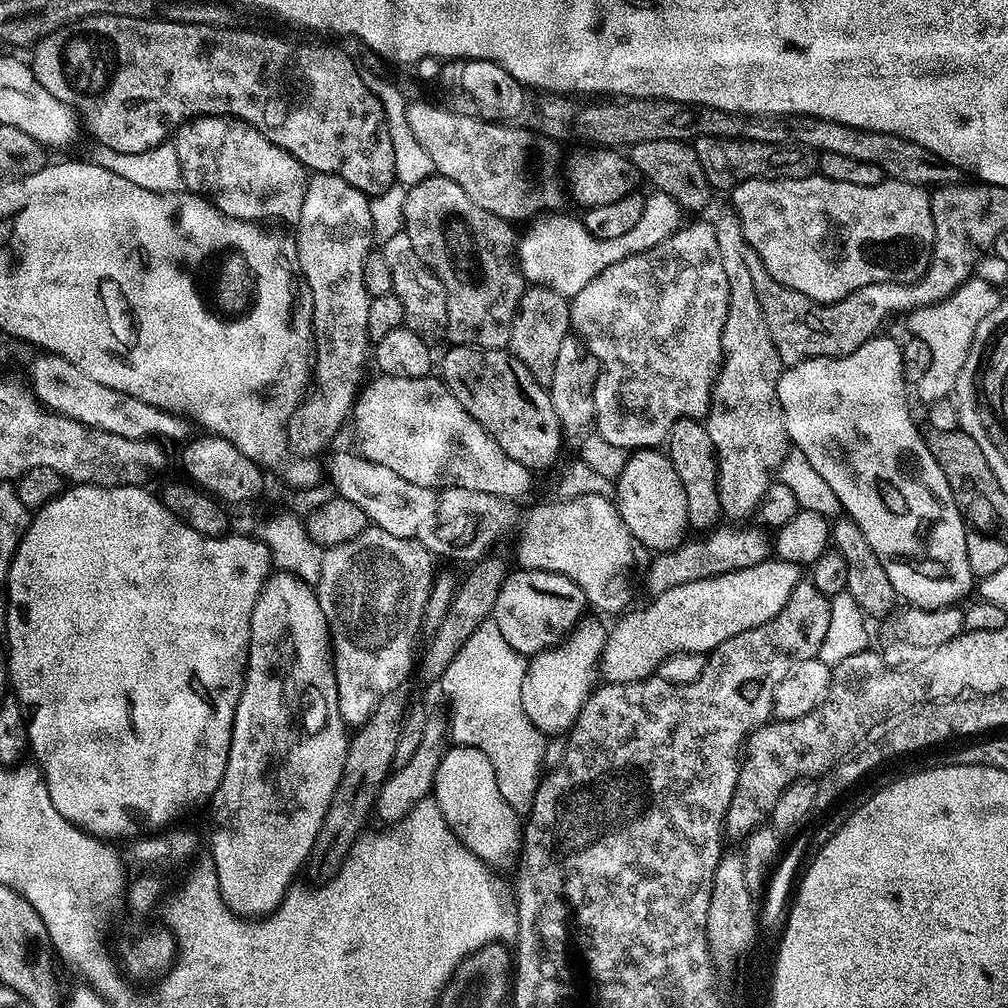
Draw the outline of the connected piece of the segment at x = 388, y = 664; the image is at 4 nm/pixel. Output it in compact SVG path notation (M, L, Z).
M369 526L365 532L358 534L350 542L342 542L333 548L324 549L324 557L322 558L322 574L318 578L318 582L314 585L314 591L318 602L322 606L322 614L326 614L326 622L328 623L328 634L332 642L332 662L336 666L336 685L338 686L338 710L340 716L344 720L345 725L359 726L366 722L366 718L370 718L370 714L374 714L374 706L378 706L380 699L386 694L393 692L395 688L405 687L407 676L411 677L414 672L414 653L416 648L416 635L420 632L420 623L426 620L428 610L428 591L432 588L434 579L434 571L432 572L432 563L434 557L432 553L426 550L426 546L422 546L418 542L414 542L410 538L398 538L394 534L386 534L386 530Z

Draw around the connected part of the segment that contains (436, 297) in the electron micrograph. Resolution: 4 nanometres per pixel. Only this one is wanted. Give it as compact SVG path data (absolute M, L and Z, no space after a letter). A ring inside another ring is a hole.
M400 231L389 241L382 244L382 251L386 262L390 265L390 274L394 278L392 293L402 302L404 327L414 330L422 339L429 342L444 340L448 334L448 319L446 318L446 290L442 282L418 258L418 250L410 243L410 238L404 231Z

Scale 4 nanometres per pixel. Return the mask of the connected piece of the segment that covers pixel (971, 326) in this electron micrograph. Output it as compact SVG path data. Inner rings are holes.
M971 276L967 282L958 287L946 299L926 307L916 308L907 315L909 332L915 339L926 344L931 356L942 360L944 354L952 350L964 352L964 344L972 344L973 334L977 332L981 320L989 316L1000 305L1002 299L999 289L984 280Z

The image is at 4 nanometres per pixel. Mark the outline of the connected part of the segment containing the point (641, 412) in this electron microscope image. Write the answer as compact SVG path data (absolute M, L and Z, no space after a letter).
M688 224L677 228L675 232L659 242L652 249L644 253L634 254L624 258L602 270L597 277L582 287L576 296L571 297L572 310L571 331L584 343L598 358L600 363L600 377L594 386L594 406L596 407L595 431L610 446L618 446L625 450L639 450L642 448L656 448L667 441L668 433L680 420L703 421L708 414L708 408L712 405L712 388L716 385L716 378L720 374L721 365L724 362L724 346L722 344L722 332L728 314L728 282L726 270L722 268L722 254L718 250L718 238L714 238L712 224Z

